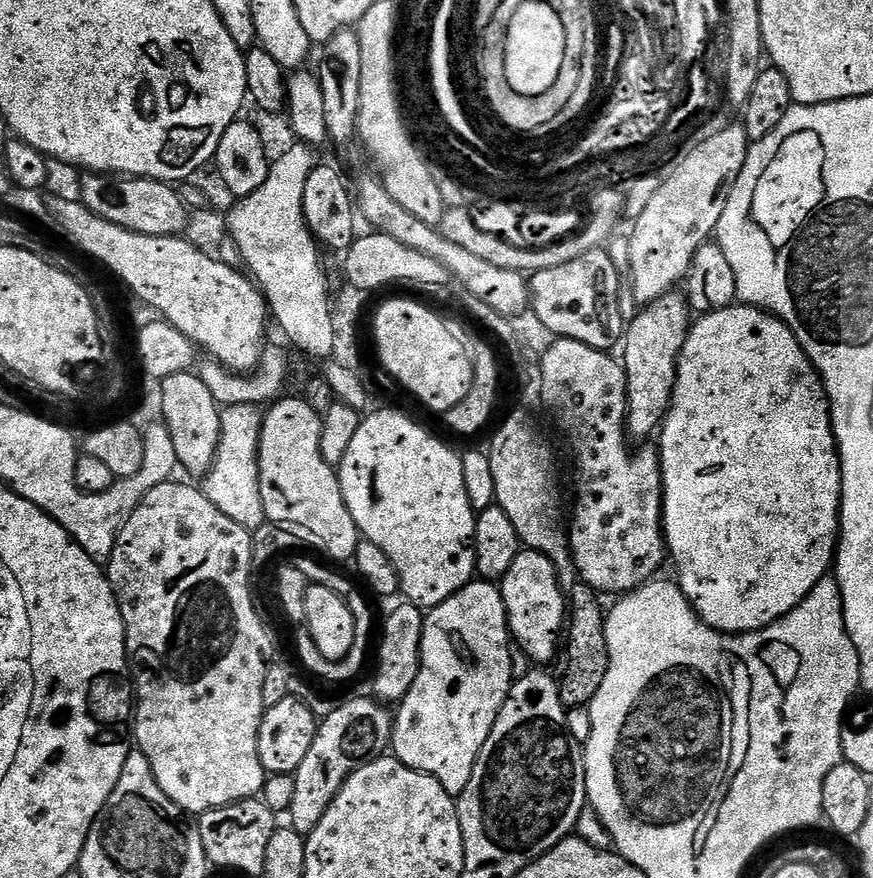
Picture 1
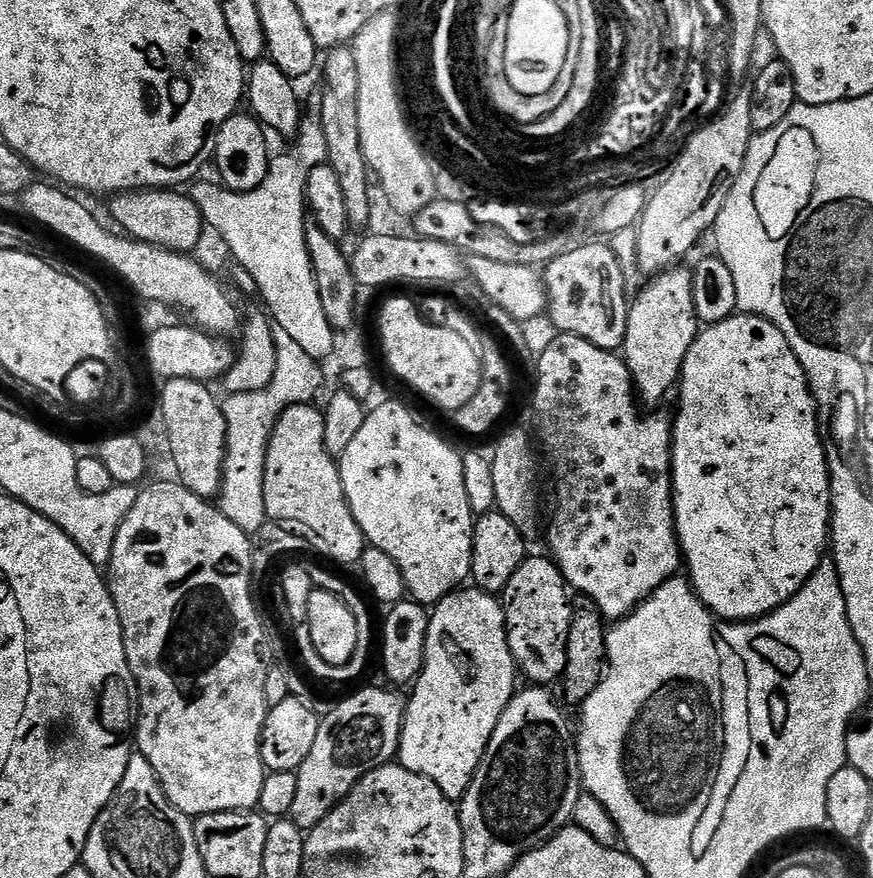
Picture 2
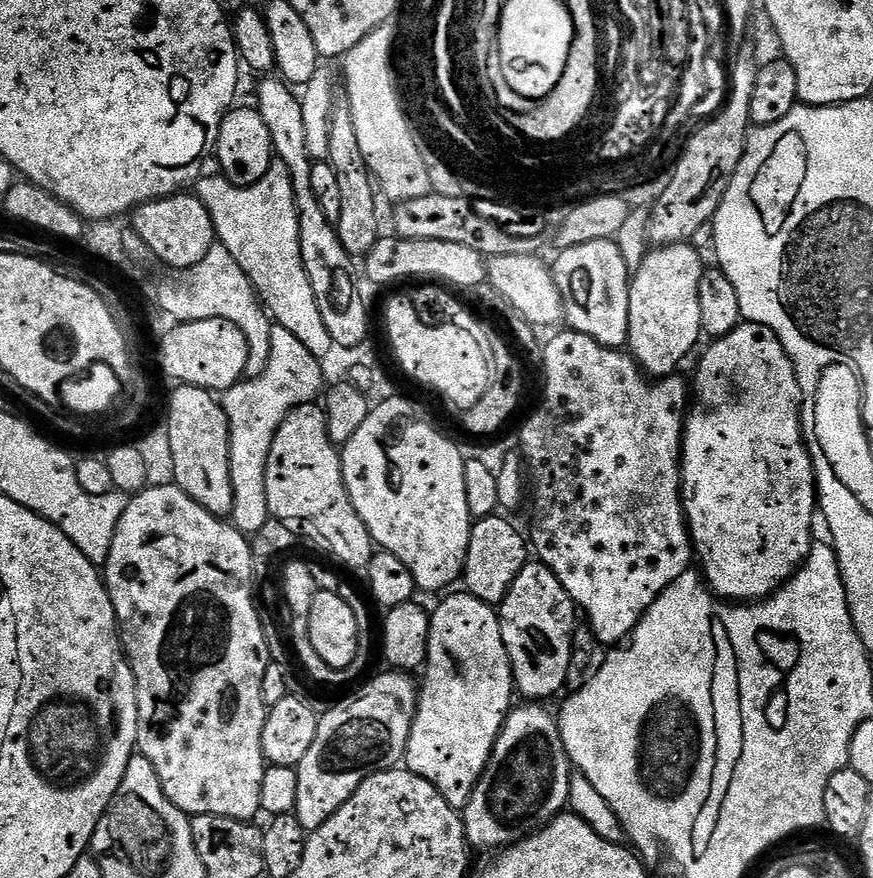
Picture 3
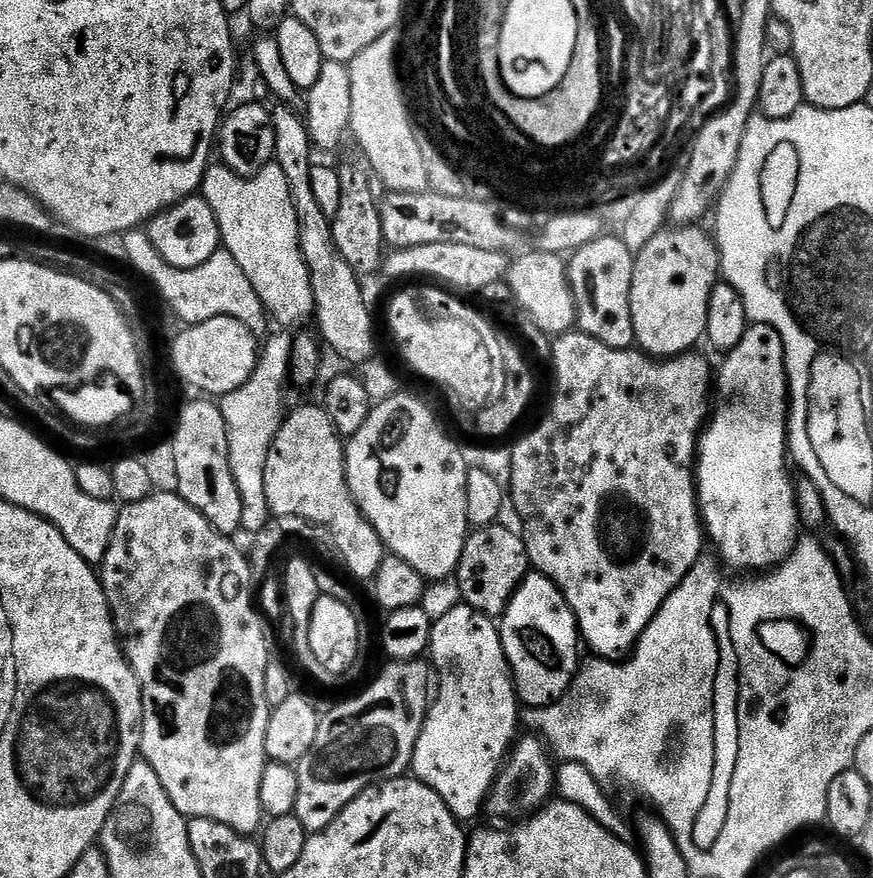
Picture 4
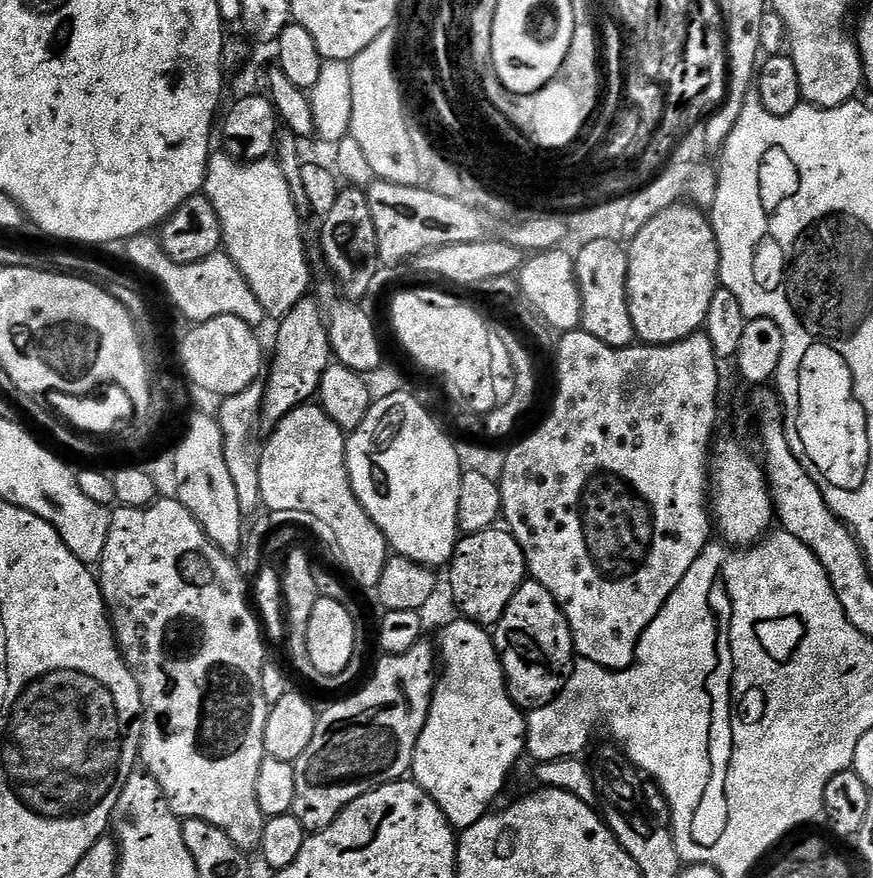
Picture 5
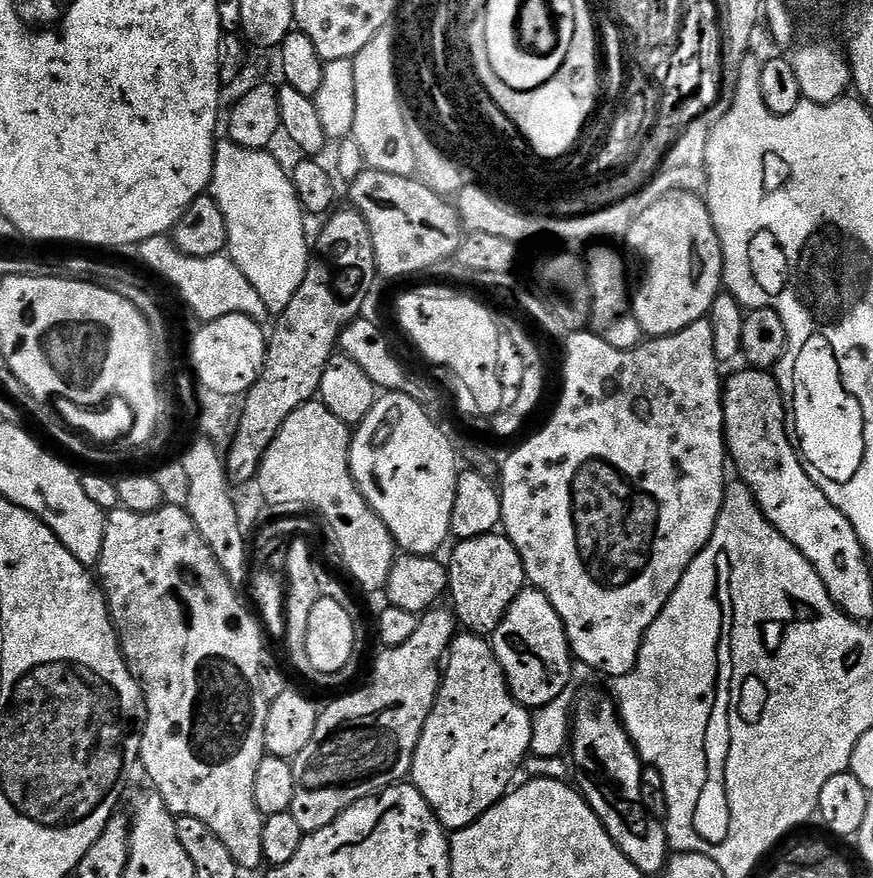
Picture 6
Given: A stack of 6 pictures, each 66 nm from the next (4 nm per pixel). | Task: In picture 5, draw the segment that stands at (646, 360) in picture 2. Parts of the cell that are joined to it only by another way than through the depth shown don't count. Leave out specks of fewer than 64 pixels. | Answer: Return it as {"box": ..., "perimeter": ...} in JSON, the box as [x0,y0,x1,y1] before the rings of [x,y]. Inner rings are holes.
{"box":[627,207,720,344],"perimeter":[[[682,207],[662,210],[627,245],[628,309],[636,340],[646,344],[673,344],[701,331],[710,310],[710,298],[714,298],[720,284],[720,247],[709,217],[699,207]]]}

